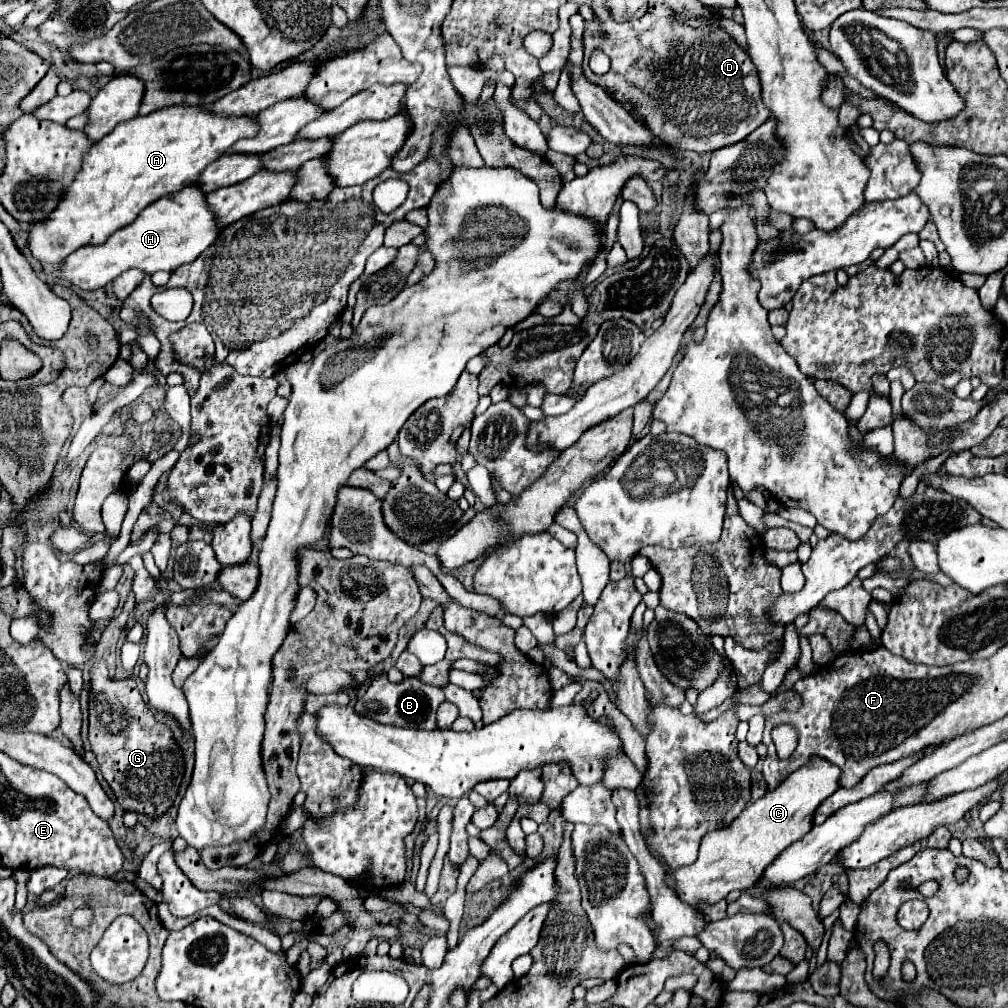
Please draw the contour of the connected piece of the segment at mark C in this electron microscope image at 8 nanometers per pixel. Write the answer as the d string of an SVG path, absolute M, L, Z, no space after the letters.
M812 758L806 766L792 772L784 784L746 806L730 826L712 830L702 838L700 856L692 866L676 868L666 874L664 882L676 896L700 912L700 902L716 904L732 890L754 886L766 866L790 844L800 840L812 828L812 814L818 804L838 790L840 768Z

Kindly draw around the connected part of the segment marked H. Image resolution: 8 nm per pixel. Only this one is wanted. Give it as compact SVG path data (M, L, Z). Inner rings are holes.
M196 184L186 186L168 198L148 204L132 224L110 234L104 244L84 246L82 250L72 252L54 276L80 290L98 290L130 268L140 268L146 274L154 274L158 270L174 272L182 264L194 262L208 246L214 244L218 234L220 230L216 230L214 214L208 210L206 196Z

